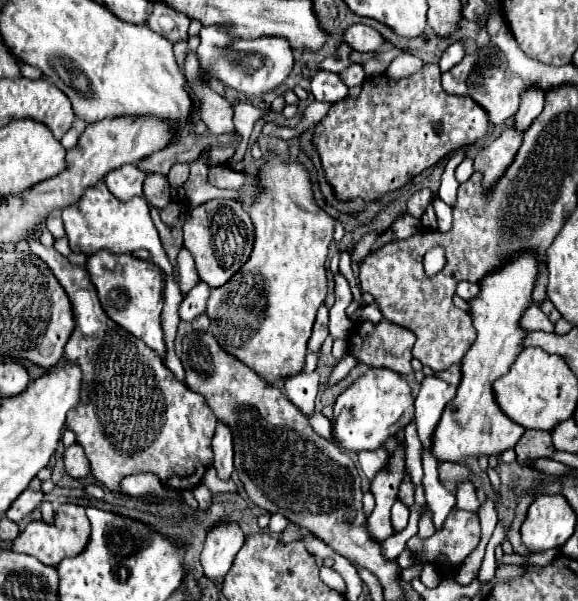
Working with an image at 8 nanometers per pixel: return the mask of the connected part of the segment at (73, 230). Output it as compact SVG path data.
M97 182L93 188L89 188L83 198L75 204L75 206L69 206L63 210L63 222L65 222L65 230L67 230L67 238L69 238L69 244L71 244L71 250L73 252L83 252L87 256L95 254L97 250L111 250L115 254L129 254L129 252L135 252L139 248L145 248L153 254L153 262L157 266L163 268L163 272L167 272L167 286L165 286L165 308L163 308L163 332L165 332L165 344L167 344L167 366L169 370L179 378L179 382L185 382L185 370L183 370L183 364L181 360L175 356L175 350L173 350L173 340L175 340L175 332L177 332L177 324L181 322L179 318L179 306L181 306L181 300L183 300L183 294L173 278L173 266L161 246L161 238L159 238L159 232L151 220L151 214L149 214L149 204L143 196L133 196L131 200L127 202L121 202L119 198L115 198L105 182Z

